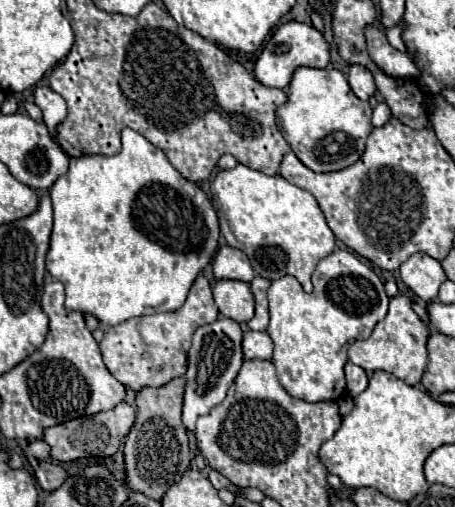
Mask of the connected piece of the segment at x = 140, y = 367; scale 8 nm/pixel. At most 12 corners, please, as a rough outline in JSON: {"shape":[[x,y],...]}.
{"shape":[[199,274],[185,304],[105,328],[107,370],[125,386],[183,376],[195,330],[215,322]]}

